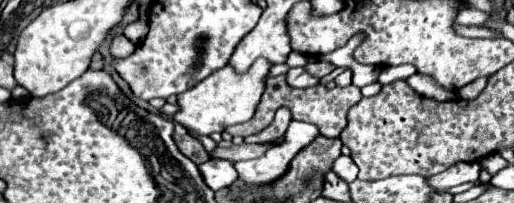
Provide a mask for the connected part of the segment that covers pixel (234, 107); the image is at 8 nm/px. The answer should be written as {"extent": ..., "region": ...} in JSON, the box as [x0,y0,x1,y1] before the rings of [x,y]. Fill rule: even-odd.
{"extent":[173,59,269,135],"region":[[[257,59],[247,73],[235,73],[229,65],[211,73],[205,81],[197,83],[193,89],[177,95],[179,111],[173,115],[173,121],[183,125],[191,135],[211,135],[223,133],[227,127],[245,123],[255,115],[257,103],[265,89],[265,75],[269,71],[269,63]]]}

